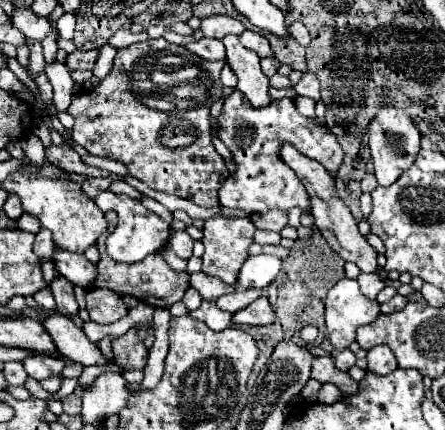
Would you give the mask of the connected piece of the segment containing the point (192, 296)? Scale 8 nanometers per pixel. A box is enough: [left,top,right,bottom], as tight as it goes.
[183,288,203,310]

